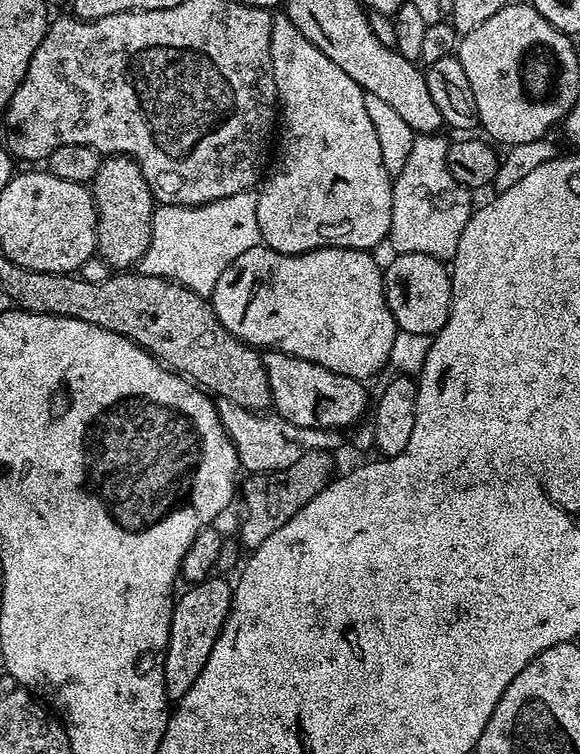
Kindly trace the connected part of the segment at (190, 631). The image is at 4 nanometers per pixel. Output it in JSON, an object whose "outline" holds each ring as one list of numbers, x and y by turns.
{"outline":[[213,574,207,580,185,587,185,592,175,597,168,648,164,651,164,685,169,701,178,702,198,682,198,674,202,674,202,666,206,666,214,642,218,642,218,634,232,608,233,585,224,580,227,579,223,575]]}

